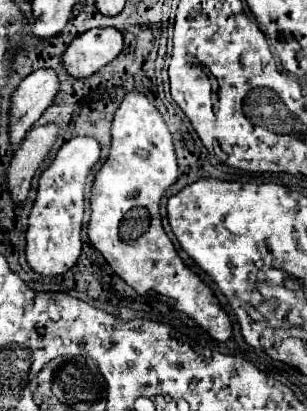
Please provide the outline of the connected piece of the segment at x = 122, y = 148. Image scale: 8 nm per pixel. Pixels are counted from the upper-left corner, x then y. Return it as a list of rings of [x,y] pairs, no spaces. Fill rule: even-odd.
[[[139,92],[125,94],[113,118],[111,150],[95,174],[91,188],[91,218],[87,234],[103,254],[111,270],[139,294],[157,292],[173,300],[173,306],[191,316],[215,340],[229,340],[233,328],[213,290],[185,266],[173,242],[165,234],[159,216],[163,192],[177,180],[177,158],[173,138],[159,110]]]

